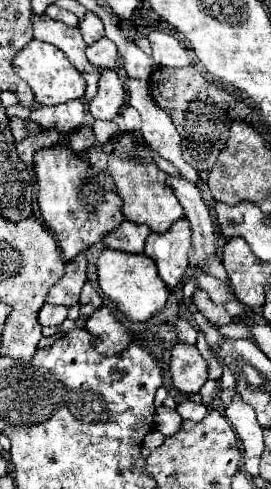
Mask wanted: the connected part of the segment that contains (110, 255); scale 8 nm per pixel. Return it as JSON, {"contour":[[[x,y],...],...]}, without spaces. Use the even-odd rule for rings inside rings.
{"contour":[[[106,247],[96,261],[96,273],[98,273],[98,285],[104,291],[104,295],[108,295],[118,305],[118,309],[132,321],[148,321],[168,301],[164,281],[158,277],[154,261],[150,261],[150,257],[146,257],[144,253],[132,255]]]}

